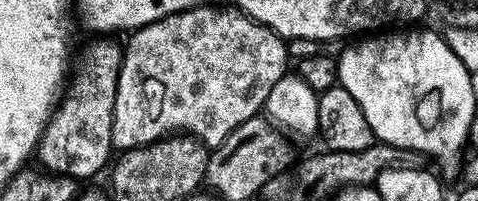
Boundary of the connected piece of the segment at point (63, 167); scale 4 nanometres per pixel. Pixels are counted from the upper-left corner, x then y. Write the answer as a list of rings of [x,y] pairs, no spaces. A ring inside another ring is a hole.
[[[97,37],[85,51],[81,68],[72,76],[67,94],[49,117],[49,124],[37,144],[35,159],[46,172],[68,175],[78,181],[89,179],[111,163],[109,154],[114,154],[111,125],[115,121],[115,91],[119,89],[122,44],[113,37]],[[66,97],[66,99],[65,99]],[[65,99],[65,100],[64,100]]]

